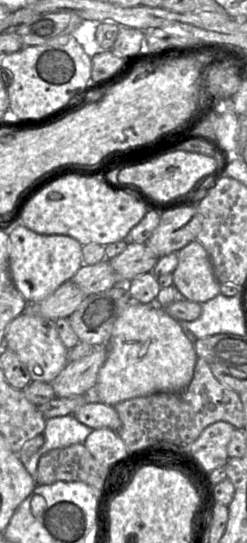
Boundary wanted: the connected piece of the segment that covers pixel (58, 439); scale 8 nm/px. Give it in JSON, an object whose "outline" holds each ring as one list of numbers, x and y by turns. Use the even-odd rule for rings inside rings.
{"outline":[[74,415,54,417,46,420,43,432,45,442,42,447,24,464,34,481,37,478,38,461,50,450,84,444,93,429,79,422]]}

